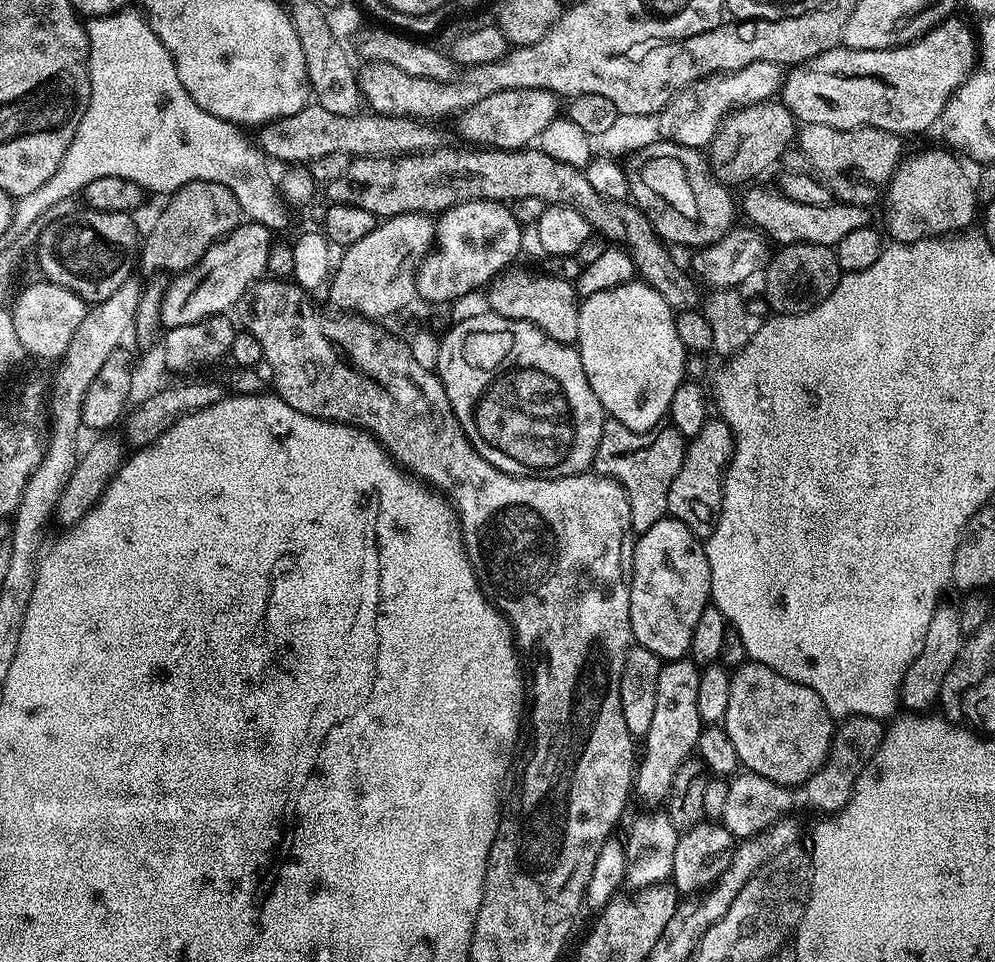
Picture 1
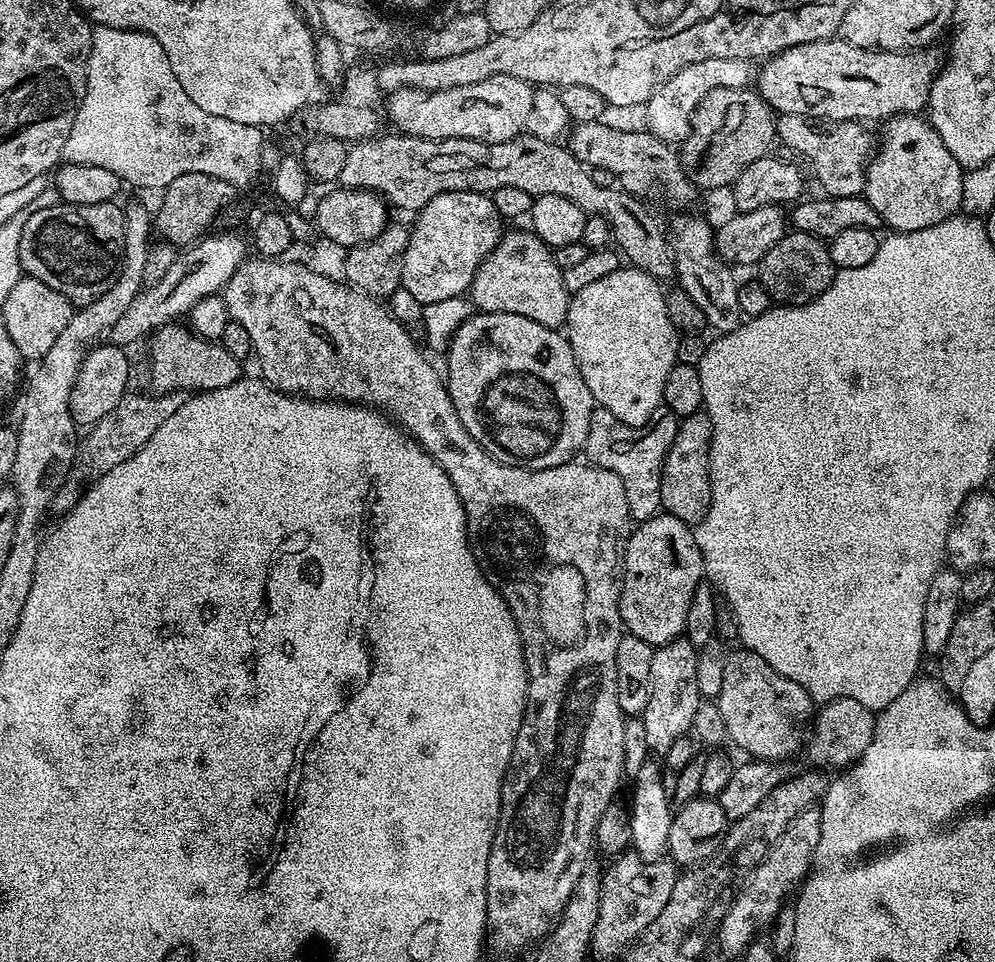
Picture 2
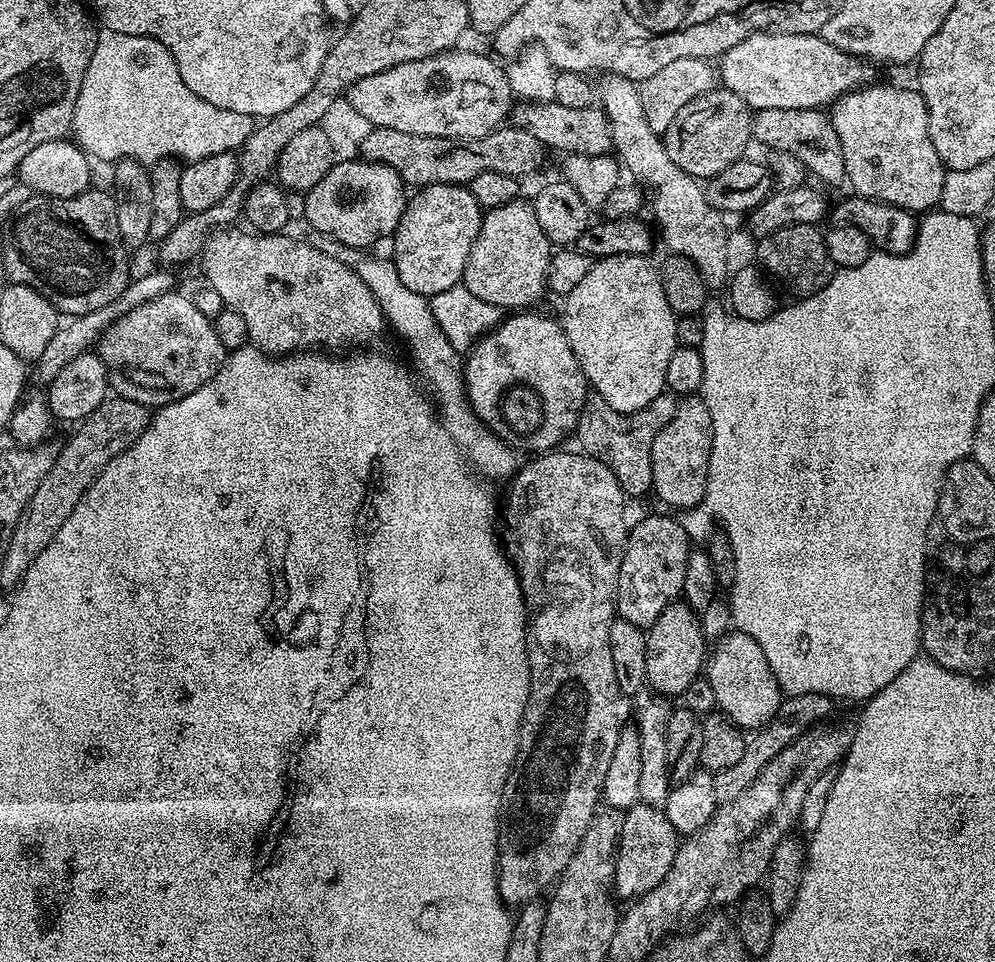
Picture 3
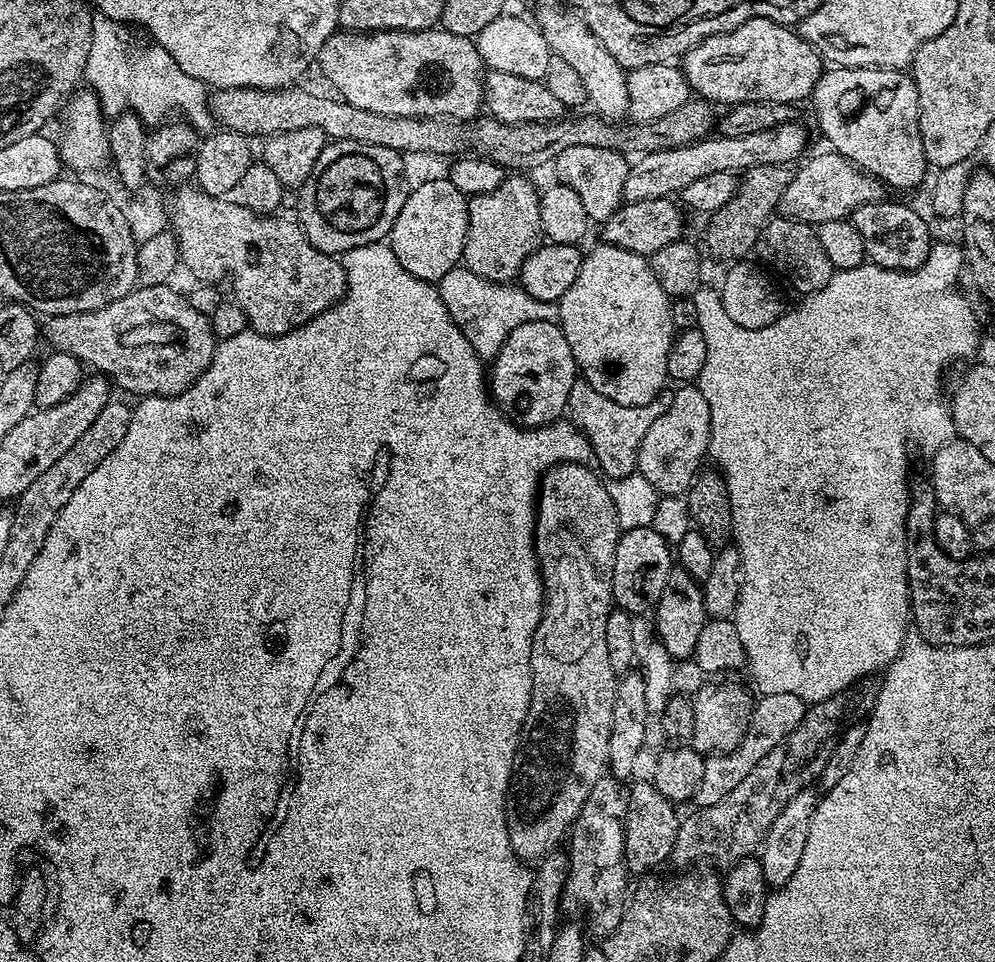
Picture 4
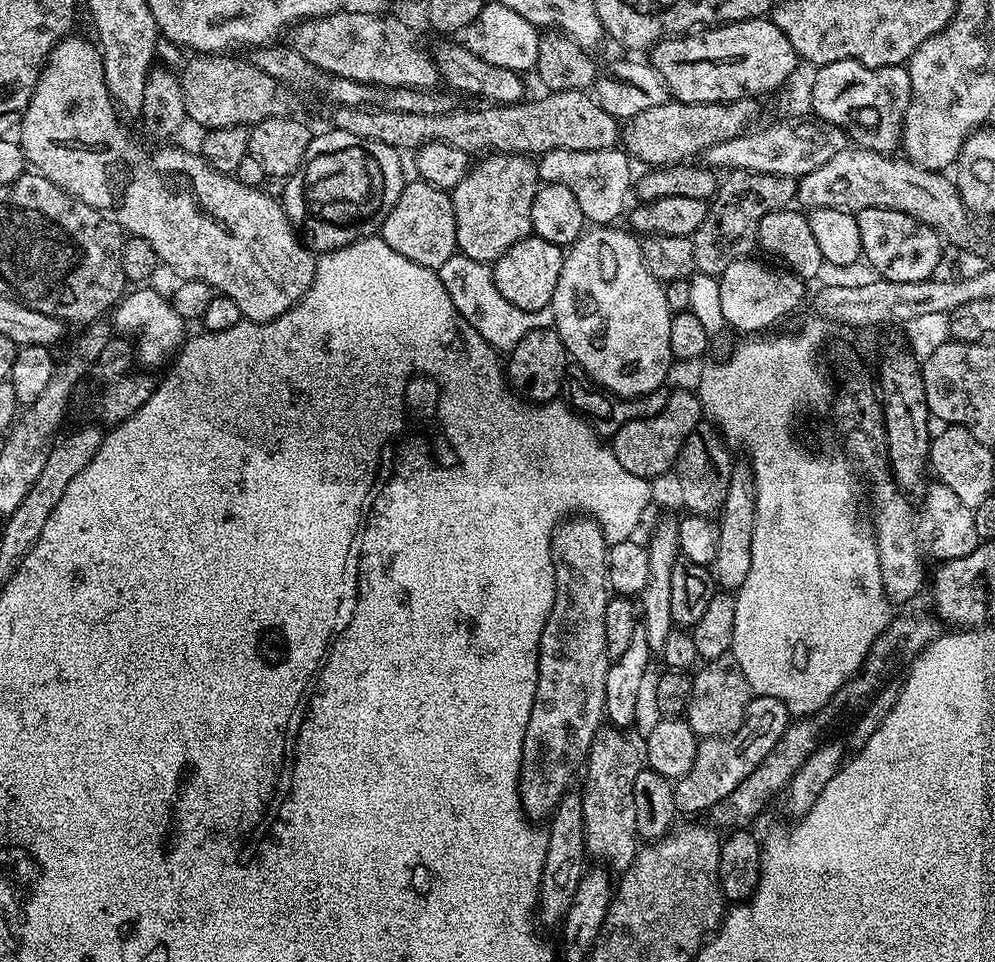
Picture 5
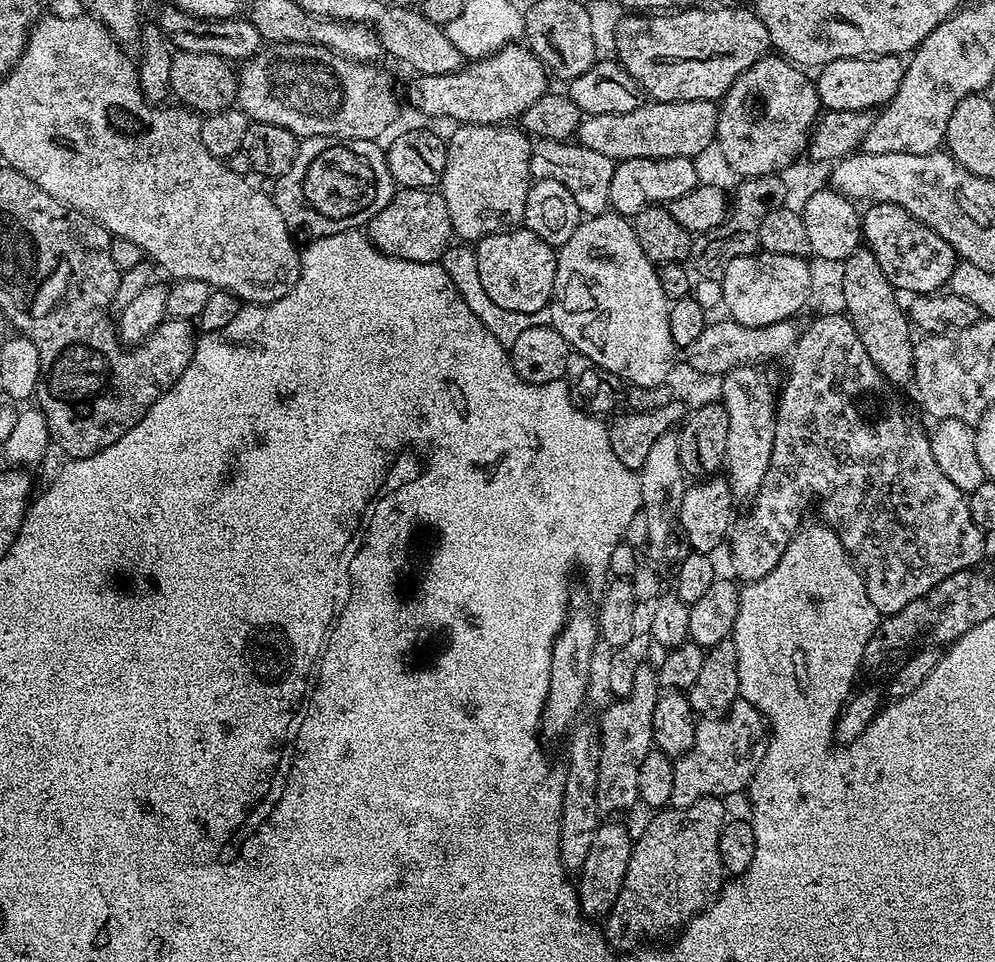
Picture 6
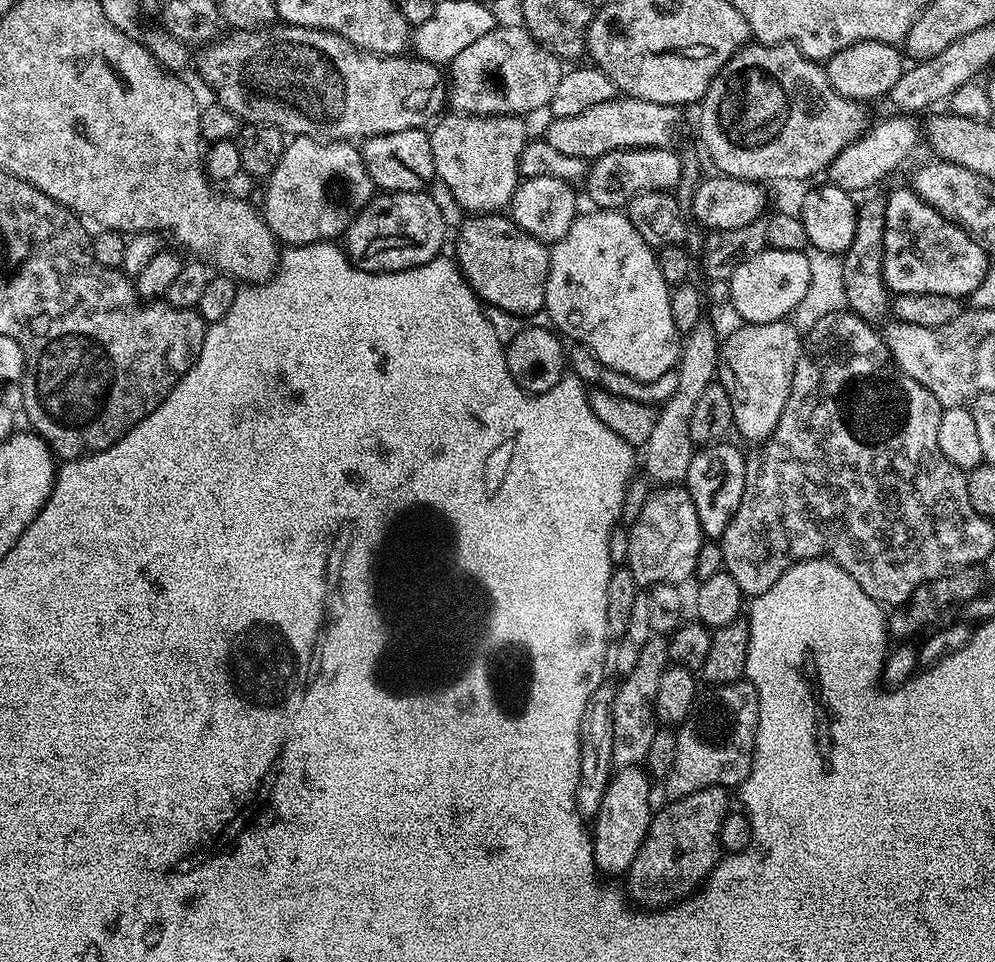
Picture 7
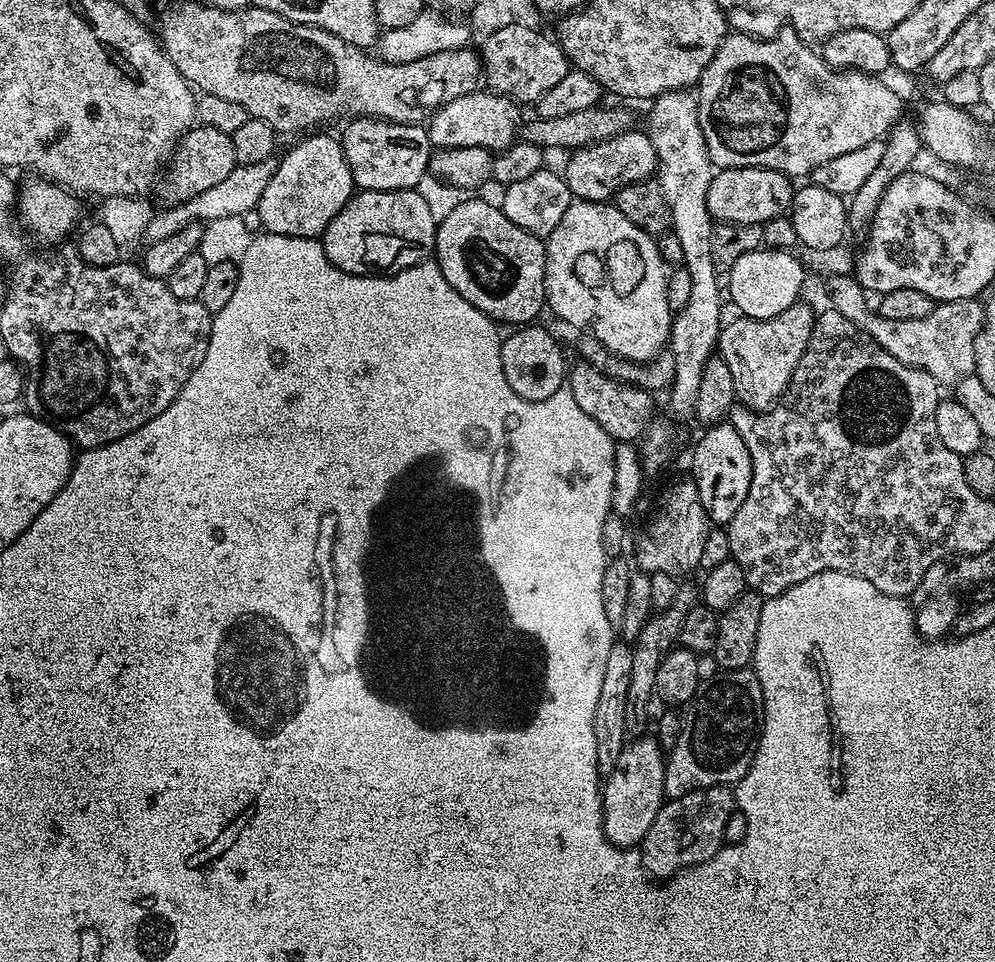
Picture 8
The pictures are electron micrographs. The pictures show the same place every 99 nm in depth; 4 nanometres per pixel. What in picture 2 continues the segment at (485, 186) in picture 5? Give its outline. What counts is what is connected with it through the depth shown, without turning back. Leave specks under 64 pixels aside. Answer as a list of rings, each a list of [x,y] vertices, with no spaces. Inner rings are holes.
[[[531,230],[505,231],[500,238],[500,245],[480,263],[480,269],[476,271],[470,289],[470,300],[479,311],[522,314],[522,318],[530,318],[542,326],[554,329],[559,329],[567,321],[569,299],[570,293],[564,285],[564,273],[558,266],[555,251]]]

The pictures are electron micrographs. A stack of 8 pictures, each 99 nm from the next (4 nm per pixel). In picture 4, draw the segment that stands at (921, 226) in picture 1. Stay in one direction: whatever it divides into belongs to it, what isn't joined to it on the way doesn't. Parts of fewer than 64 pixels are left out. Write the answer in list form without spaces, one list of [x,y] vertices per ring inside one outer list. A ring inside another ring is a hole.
[[[829,67],[821,71],[818,82],[814,86],[810,97],[810,105],[816,111],[816,120],[820,123],[820,132],[829,140],[831,151],[844,156],[851,164],[856,164],[863,172],[870,173],[885,185],[893,184],[896,188],[916,188],[924,180],[924,171],[929,171],[930,165],[926,154],[922,150],[922,134],[920,133],[920,107],[918,106],[918,90],[907,71],[898,68],[837,68]]]

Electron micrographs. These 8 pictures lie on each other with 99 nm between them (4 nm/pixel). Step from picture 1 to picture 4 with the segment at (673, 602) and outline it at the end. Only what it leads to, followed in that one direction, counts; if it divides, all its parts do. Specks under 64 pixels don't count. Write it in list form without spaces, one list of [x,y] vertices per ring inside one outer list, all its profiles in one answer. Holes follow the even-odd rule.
[[[632,526],[621,535],[612,567],[612,599],[619,611],[629,614],[644,612],[658,602],[662,586],[674,567],[674,548],[651,526]]]

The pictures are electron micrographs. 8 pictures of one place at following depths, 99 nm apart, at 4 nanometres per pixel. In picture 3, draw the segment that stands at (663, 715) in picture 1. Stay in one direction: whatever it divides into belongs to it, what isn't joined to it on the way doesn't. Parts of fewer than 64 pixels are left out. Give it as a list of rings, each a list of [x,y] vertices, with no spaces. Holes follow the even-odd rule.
[[[677,602],[666,606],[660,617],[654,621],[652,627],[646,632],[646,670],[648,671],[648,684],[656,687],[658,691],[668,696],[683,697],[687,690],[701,675],[706,664],[706,641],[704,631],[700,625],[700,616],[692,611],[689,604]]]

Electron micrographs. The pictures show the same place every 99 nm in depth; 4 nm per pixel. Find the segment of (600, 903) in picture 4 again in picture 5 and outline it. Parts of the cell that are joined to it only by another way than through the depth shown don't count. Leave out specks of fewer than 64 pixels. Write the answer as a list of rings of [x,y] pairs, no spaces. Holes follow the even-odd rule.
[[[615,726],[601,727],[588,751],[586,772],[588,781],[582,789],[582,818],[584,819],[584,846],[589,857],[597,856],[613,873],[622,874],[634,862],[638,851],[638,833],[634,814],[634,778],[646,766],[644,750],[646,740],[643,735],[635,736],[635,731]]]

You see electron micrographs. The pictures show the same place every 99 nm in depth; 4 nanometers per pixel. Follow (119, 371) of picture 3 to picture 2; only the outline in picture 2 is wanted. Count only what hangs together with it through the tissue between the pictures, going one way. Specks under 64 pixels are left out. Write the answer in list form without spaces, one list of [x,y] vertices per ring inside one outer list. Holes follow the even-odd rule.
[[[173,322],[155,329],[152,344],[154,358],[153,393],[164,395],[168,392],[207,392],[210,389],[220,389],[232,384],[243,377],[243,363],[236,359],[217,341],[202,339],[183,323]]]

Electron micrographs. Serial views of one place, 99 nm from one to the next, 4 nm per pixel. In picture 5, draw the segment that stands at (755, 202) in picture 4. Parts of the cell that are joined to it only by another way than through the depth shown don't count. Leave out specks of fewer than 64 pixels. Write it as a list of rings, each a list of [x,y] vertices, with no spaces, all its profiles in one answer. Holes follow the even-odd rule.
[[[739,170],[729,171],[725,176],[728,177],[719,181],[716,195],[708,205],[706,218],[702,218],[702,226],[698,226],[690,238],[694,246],[696,272],[717,278],[726,266],[730,266],[730,262],[745,259],[751,253],[748,251],[757,247],[758,222],[774,210],[789,207],[798,196],[797,181],[790,176]]]

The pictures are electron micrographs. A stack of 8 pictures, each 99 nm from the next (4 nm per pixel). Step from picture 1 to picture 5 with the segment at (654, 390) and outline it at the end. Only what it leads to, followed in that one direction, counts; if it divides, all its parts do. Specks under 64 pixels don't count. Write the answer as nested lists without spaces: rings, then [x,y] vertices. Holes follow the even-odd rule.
[[[589,227],[565,251],[562,274],[558,274],[558,286],[551,302],[554,330],[560,335],[569,357],[585,368],[601,389],[612,391],[611,395],[616,398],[643,398],[661,387],[668,371],[674,367],[670,350],[670,322],[674,313],[666,306],[664,284],[656,280],[654,274],[646,270],[646,262],[642,262],[640,240],[631,231],[618,227]]]

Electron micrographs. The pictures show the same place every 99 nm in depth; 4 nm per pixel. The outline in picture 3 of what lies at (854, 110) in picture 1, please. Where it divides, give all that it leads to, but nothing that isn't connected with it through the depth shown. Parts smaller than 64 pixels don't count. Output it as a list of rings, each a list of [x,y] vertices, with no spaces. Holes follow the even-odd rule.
[[[755,32],[718,60],[718,80],[753,110],[777,108],[827,109],[847,92],[873,83],[873,65],[826,42],[819,34],[803,36],[785,32]]]

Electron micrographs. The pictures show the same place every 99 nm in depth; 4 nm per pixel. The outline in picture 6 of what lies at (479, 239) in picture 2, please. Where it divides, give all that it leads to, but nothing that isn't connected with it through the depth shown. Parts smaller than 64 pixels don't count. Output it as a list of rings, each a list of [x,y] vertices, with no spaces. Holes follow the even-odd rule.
[[[400,188],[384,209],[368,223],[366,235],[378,251],[388,256],[434,264],[447,250],[454,233],[446,202],[439,191],[431,188]]]

